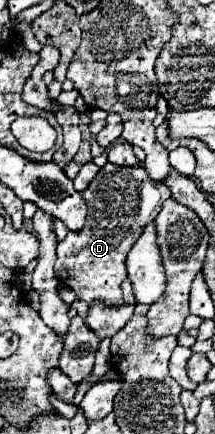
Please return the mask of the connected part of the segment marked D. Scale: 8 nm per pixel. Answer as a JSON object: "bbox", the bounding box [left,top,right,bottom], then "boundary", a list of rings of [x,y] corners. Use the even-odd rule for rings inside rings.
{"bbox":[55,162,169,306],"boundary":[[[107,162],[81,194],[89,206],[87,222],[79,232],[69,232],[67,238],[57,244],[55,272],[79,300],[103,300],[109,306],[119,306],[123,304],[121,282],[127,278],[127,252],[143,228],[159,214],[161,204],[169,198],[169,188],[153,182],[141,166],[123,168]]]}

